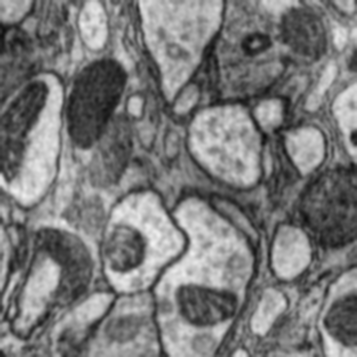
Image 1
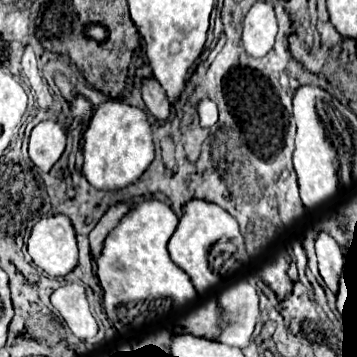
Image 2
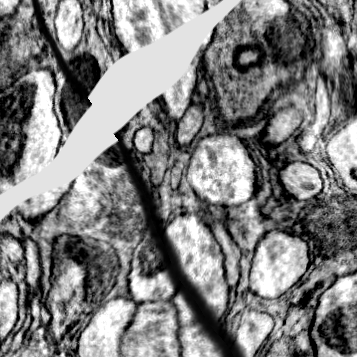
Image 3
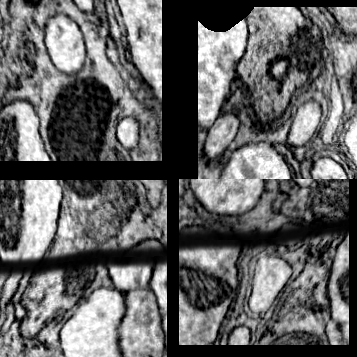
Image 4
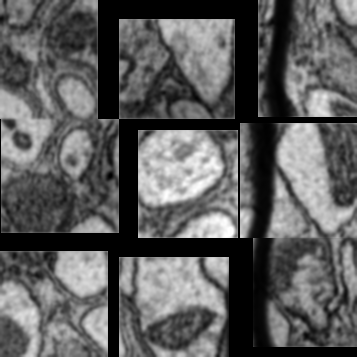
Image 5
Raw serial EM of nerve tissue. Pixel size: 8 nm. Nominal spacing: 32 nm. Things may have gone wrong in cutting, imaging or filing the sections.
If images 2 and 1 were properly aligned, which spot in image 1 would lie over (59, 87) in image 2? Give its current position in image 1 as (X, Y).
(294, 94)

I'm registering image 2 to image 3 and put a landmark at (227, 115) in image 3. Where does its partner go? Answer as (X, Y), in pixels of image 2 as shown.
(115, 84)

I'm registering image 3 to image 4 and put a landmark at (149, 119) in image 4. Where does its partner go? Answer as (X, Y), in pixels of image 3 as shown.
(162, 128)

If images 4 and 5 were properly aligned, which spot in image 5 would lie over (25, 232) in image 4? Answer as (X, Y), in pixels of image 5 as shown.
(329, 191)

